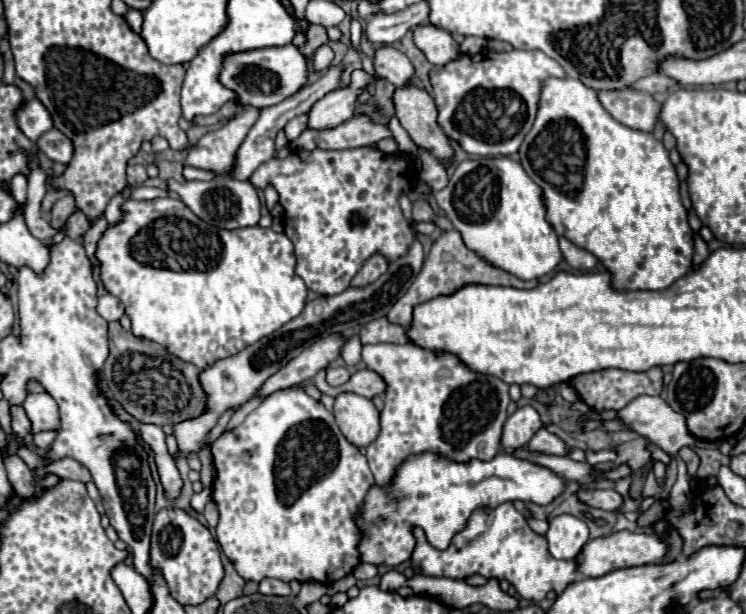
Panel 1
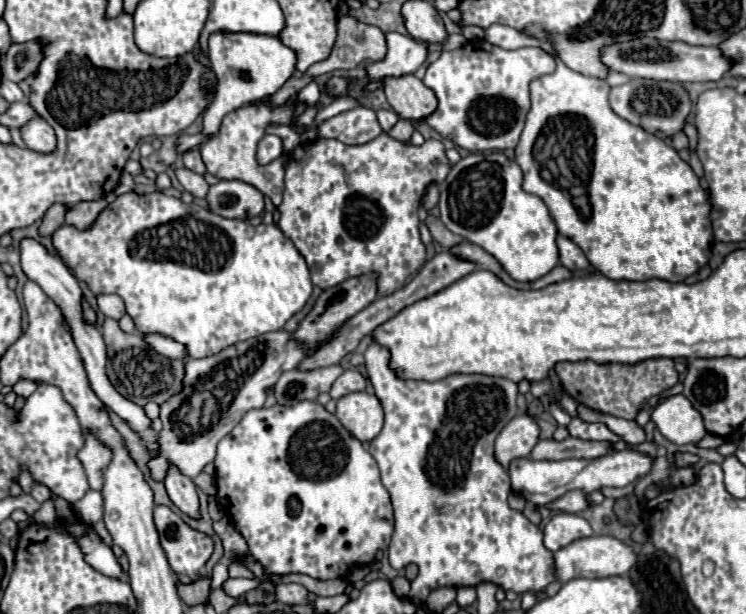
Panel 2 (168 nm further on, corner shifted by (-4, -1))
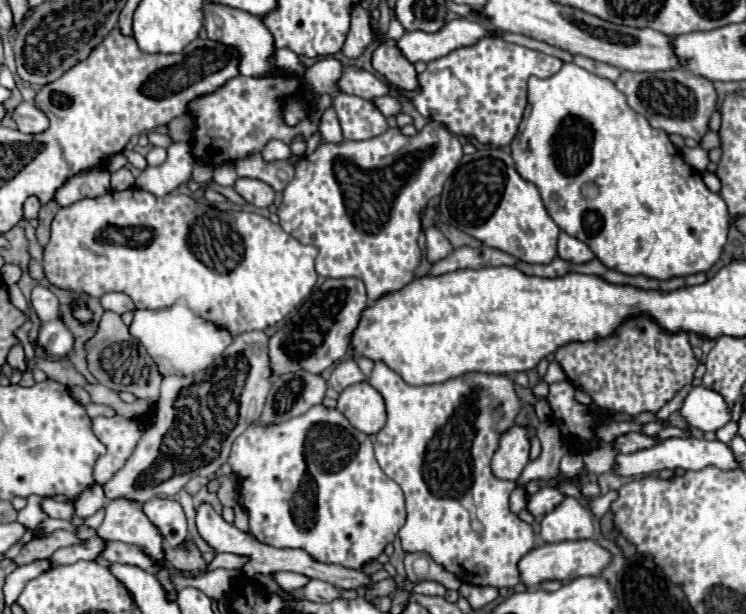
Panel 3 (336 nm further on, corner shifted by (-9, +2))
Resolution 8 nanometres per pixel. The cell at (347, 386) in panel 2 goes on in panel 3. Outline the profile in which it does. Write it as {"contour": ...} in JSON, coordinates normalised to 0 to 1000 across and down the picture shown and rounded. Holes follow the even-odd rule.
{"contour":[[[469,585],[469,588],[458,588],[450,594],[450,601],[445,604],[445,611],[440,617],[440,627],[445,634],[450,634],[453,640],[458,640],[464,630],[485,624],[485,621],[491,621],[491,611],[483,604],[477,588]]]}

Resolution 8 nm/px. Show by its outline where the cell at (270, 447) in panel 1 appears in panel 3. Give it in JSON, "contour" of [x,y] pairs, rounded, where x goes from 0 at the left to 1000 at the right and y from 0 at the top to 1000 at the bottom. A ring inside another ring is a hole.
{"contour":[[[424,660],[381,689],[359,695],[338,689],[311,721],[306,757],[322,780],[319,816],[332,832],[335,868],[349,884],[373,894],[408,894],[429,917],[483,927],[488,917],[501,914],[542,855],[542,806],[536,793],[509,764],[496,712],[477,702],[453,666]]]}

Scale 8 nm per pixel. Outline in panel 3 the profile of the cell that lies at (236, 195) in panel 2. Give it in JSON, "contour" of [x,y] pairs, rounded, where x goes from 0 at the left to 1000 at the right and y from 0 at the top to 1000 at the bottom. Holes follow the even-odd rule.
{"contour":[[[319,292],[314,298],[314,308],[327,321],[330,331],[340,337],[359,337],[367,327],[365,305],[346,292]]]}

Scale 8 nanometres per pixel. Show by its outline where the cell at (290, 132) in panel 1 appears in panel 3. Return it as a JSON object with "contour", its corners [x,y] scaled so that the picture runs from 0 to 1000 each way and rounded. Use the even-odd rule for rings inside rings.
{"contour":[[[515,155],[515,158],[509,158],[509,161],[501,161],[501,171],[504,171],[517,191],[534,187],[534,181],[536,181],[536,168],[534,168],[528,158],[520,158],[520,155]]]}

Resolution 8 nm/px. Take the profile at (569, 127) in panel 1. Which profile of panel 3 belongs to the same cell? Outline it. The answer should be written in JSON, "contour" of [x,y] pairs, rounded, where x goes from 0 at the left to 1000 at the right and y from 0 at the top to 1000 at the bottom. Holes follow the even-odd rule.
{"contour":[[[756,103],[756,109],[735,129],[710,125],[710,132],[708,132],[708,174],[702,181],[702,194],[697,200],[694,220],[689,223],[684,239],[686,239],[686,256],[692,262],[692,279],[697,282],[700,292],[716,298],[724,308],[727,327],[729,327],[737,353],[743,357],[743,363],[753,376],[759,376],[761,383],[777,389],[780,396],[788,396],[788,402],[794,402],[794,412],[799,415],[799,422],[804,422],[815,438],[826,438],[826,441],[839,445],[839,448],[863,448],[863,451],[893,458],[901,451],[920,451],[920,448],[949,441],[965,422],[971,396],[973,396],[976,370],[979,370],[976,337],[973,337],[971,324],[962,314],[954,314],[944,301],[941,285],[914,259],[912,246],[901,236],[898,223],[890,213],[871,207],[871,200],[869,200],[869,194],[863,194],[863,187],[855,187],[842,174],[836,155],[826,145],[826,138],[820,132],[802,125],[802,122],[775,109],[769,103]],[[786,301],[799,305],[796,321],[783,318]]]}

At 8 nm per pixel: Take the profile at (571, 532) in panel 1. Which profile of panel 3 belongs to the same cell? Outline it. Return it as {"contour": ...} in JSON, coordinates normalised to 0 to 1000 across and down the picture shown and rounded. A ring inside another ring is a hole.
{"contour":[[[759,809],[740,836],[727,845],[724,875],[732,884],[796,875],[794,839],[769,809]]]}

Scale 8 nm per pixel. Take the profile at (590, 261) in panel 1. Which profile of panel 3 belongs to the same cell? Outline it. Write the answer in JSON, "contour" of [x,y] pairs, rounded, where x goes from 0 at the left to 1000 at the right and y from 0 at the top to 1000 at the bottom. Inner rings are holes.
{"contour":[[[751,379],[748,389],[748,419],[764,428],[788,428],[796,422],[796,412],[791,409],[791,402],[780,393],[775,393],[772,386],[764,386],[761,379]]]}

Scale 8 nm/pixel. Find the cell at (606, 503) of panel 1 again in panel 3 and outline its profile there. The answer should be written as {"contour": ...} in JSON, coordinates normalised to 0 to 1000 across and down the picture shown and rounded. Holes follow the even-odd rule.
{"contour":[[[727,793],[721,803],[708,806],[708,832],[716,842],[727,842],[735,832],[743,832],[756,816],[756,809],[759,806],[743,793]]]}

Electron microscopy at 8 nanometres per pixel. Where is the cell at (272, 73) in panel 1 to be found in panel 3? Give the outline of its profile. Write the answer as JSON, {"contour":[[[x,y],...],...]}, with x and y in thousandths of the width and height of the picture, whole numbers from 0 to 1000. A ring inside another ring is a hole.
{"contour":[[[284,5],[284,8],[273,11],[273,44],[279,50],[279,64],[298,70],[298,73],[306,73],[306,77],[314,77],[319,83],[322,122],[330,122],[330,125],[375,122],[375,112],[370,112],[370,106],[362,99],[367,93],[367,83],[370,83],[367,60],[349,28],[340,28],[340,24],[322,18],[322,15],[298,11],[298,8]]]}

